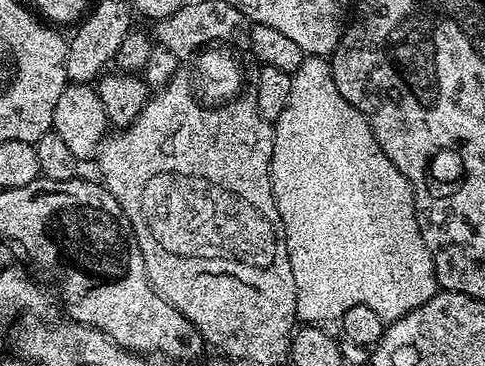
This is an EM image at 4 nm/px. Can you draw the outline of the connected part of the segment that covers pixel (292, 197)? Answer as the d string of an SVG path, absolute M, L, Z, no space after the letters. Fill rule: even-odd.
M306 56L299 70L291 73L291 95L283 114L273 124L273 153L271 154L271 182L273 183L273 197L279 210L279 218L285 227L285 241L287 242L287 258L291 262L291 274L295 274L295 298L297 299L297 318L309 326L325 326L328 320L340 321L351 306L368 306L379 314L379 318L392 322L403 318L411 310L423 306L423 302L431 299L439 290L435 266L431 262L431 254L427 250L427 242L423 242L423 234L419 230L417 211L413 205L413 188L407 178L383 154L379 142L373 133L373 127L367 122L343 94L339 94L339 86L335 86L333 65L323 56Z

